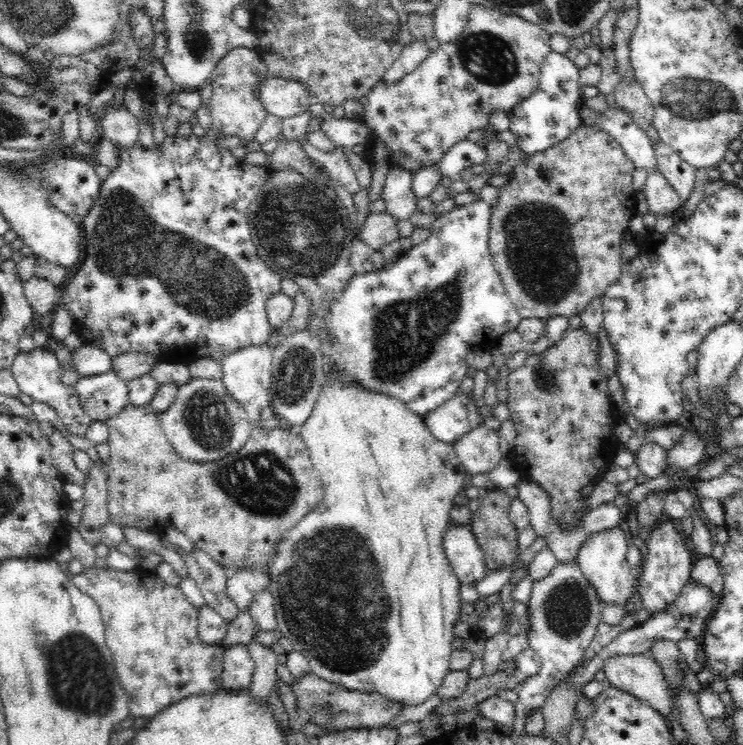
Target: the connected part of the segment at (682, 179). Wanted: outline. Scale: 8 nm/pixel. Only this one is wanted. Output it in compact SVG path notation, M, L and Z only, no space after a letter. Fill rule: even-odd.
M661 139L654 144L654 157L658 170L666 177L666 180L676 189L681 201L685 203L692 189L697 174L697 168L683 161L667 144Z

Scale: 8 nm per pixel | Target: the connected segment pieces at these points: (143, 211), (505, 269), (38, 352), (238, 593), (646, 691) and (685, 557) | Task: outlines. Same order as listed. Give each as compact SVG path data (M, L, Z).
M211 125L207 130L205 130L204 135L201 137L194 135L194 133L191 133L188 138L179 135L165 136L162 150L157 148L155 143L150 147L142 147L139 142L134 142L134 144L132 144L132 148L122 148L121 146L117 146L117 144L114 144L118 148L119 154L117 166L114 168L112 167L112 172L110 172L106 180L102 181L102 186L100 186L100 196L98 196L98 198L94 201L92 208L88 211L88 214L86 215L86 218L84 218L84 222L82 222L81 225L83 231L82 238L84 241L84 249L86 249L84 262L82 262L78 272L74 275L70 282L68 282L68 285L61 288L64 289L65 292L63 296L59 298L59 304L64 305L64 307L70 311L70 315L72 315L72 319L74 319L75 332L79 334L84 342L92 346L102 348L102 350L105 350L108 354L110 354L110 356L113 357L128 352L156 353L156 355L158 355L159 362L173 361L176 363L187 364L197 358L213 358L214 360L221 362L224 356L228 356L228 354L232 354L232 352L236 352L236 350L242 350L244 346L262 346L262 344L267 344L270 340L272 326L268 320L268 315L266 314L266 302L272 294L280 292L280 281L282 278L279 272L272 270L271 267L267 265L267 262L264 262L264 259L260 258L254 243L252 243L252 228L248 222L247 208L257 197L257 194L260 192L263 184L267 183L267 180L271 177L272 172L268 171L268 169L264 166L255 166L246 161L241 161L240 159L234 157L228 149L219 147L216 142L220 137L223 137L223 134Z
M580 125L568 138L557 142L554 146L528 155L520 165L516 165L508 176L508 183L500 188L496 205L492 206L489 228L489 253L494 268L500 273L502 284L522 318L540 318L547 321L553 316L571 317L584 312L596 297L602 297L605 290L621 276L623 266L620 243L629 232L629 222L636 215L636 191L632 189L632 174L635 164L627 157L621 144L604 129Z
M35 348L29 352L20 351L16 354L10 369L17 380L20 392L32 396L34 400L40 401L46 406L52 406L57 411L64 428L70 431L72 435L84 436L86 434L86 430L94 420L84 412L75 387L66 386L61 381L62 368L55 353L44 348Z
M256 567L244 569L227 569L226 593L236 603L238 612L248 611L257 592L270 584L270 570L258 571Z
M645 653L633 655L616 655L605 660L603 668L609 686L626 691L638 700L648 703L651 707L667 721L668 726L672 724L671 698L668 692L668 685L663 673L663 668L650 655Z
M662 519L652 530L646 540L648 555L641 562L642 574L640 574L638 594L641 604L650 614L649 618L668 610L672 602L678 598L688 584L691 584L692 568L694 567L694 556L684 542L684 533L678 531L678 524L673 520Z

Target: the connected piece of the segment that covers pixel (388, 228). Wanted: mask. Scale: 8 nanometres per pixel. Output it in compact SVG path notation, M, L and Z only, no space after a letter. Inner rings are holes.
M387 212L369 213L362 227L360 240L364 240L374 252L400 239L396 217Z

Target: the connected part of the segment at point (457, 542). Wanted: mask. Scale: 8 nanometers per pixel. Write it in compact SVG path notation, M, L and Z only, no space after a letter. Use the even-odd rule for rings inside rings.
M450 523L443 536L443 549L446 558L456 574L456 577L463 585L475 586L477 581L483 580L488 574L483 552L475 539L471 525L459 525L458 523Z

